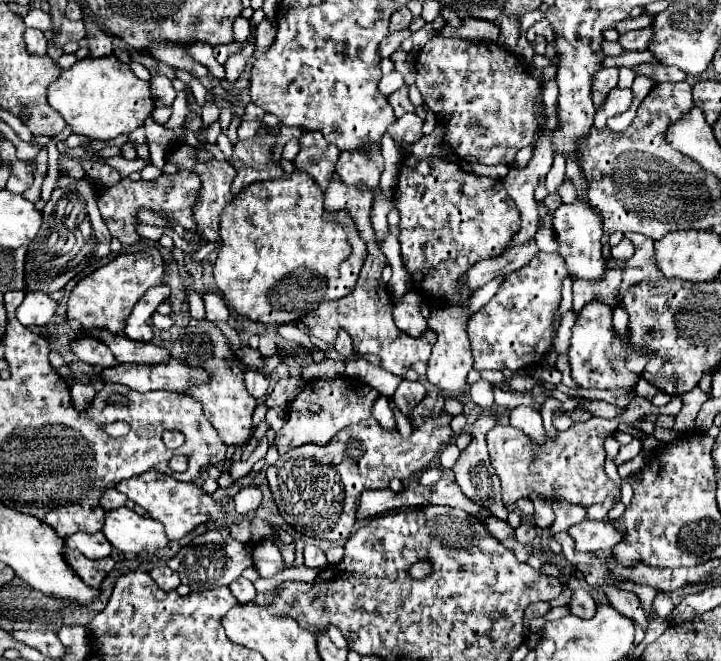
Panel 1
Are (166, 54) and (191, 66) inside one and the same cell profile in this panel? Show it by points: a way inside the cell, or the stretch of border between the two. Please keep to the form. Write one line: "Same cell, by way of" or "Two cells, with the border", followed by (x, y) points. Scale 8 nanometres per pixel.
Same cell, by way of (179, 63)

